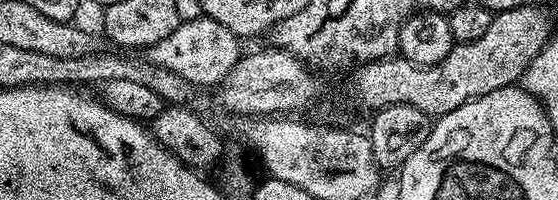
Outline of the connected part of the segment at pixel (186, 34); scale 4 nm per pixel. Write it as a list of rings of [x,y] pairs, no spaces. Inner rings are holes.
[[[202,17],[195,21],[180,23],[171,33],[171,37],[163,37],[156,45],[148,48],[147,59],[154,67],[161,67],[171,73],[179,73],[183,81],[193,84],[194,88],[216,88],[231,73],[238,59],[243,54],[238,36],[232,35],[219,21]]]

